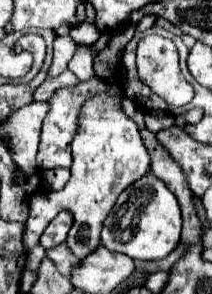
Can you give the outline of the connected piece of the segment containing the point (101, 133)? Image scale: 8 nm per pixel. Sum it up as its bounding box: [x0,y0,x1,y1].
[23,81,149,259]

